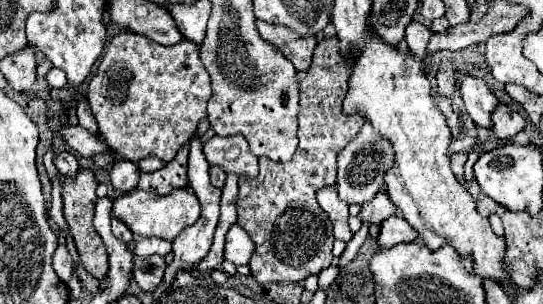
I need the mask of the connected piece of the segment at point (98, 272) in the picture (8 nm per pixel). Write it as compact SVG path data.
M79 169L79 173L75 177L65 177L65 181L63 181L63 215L67 219L71 235L75 239L83 269L91 277L101 281L107 277L107 251L105 251L101 237L93 229L93 213L95 213L95 199L97 199L95 189L97 189L97 181L89 169Z

